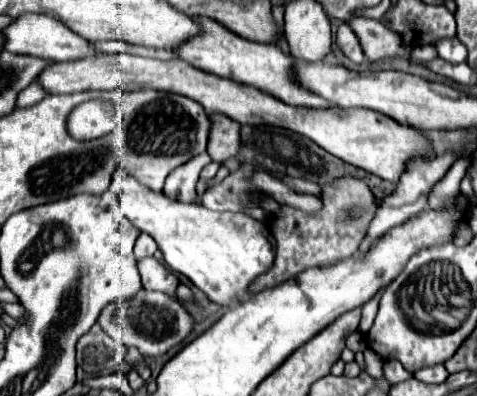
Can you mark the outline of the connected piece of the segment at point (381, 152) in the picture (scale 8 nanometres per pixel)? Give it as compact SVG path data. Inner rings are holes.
M98 54L98 56L90 56L84 60L74 60L74 62L56 62L56 64L48 64L40 76L36 78L36 82L46 90L46 94L70 94L70 92L84 92L84 90L144 90L144 88L152 88L152 90L164 90L164 92L174 92L174 94L182 94L188 96L196 102L200 102L204 106L204 110L208 114L212 112L222 112L226 116L230 116L232 120L240 122L240 124L274 124L286 130L294 130L310 140L314 140L318 146L322 146L326 152L342 158L344 162L358 166L366 172L372 172L380 178L390 180L392 184L398 184L400 174L404 172L404 164L410 160L410 156L416 154L430 154L432 146L428 144L428 140L414 130L412 126L402 126L396 124L392 118L374 112L374 110L366 110L366 108L328 108L328 110L312 110L312 108L296 108L296 106L288 106L282 100L274 100L274 96L266 94L266 92L258 92L256 88L238 84L234 80L222 80L220 76L210 76L208 72L202 72L190 64L186 64L184 60L168 60L168 62L160 62L160 60L152 60L152 58L140 58L140 56L132 56L132 54Z

